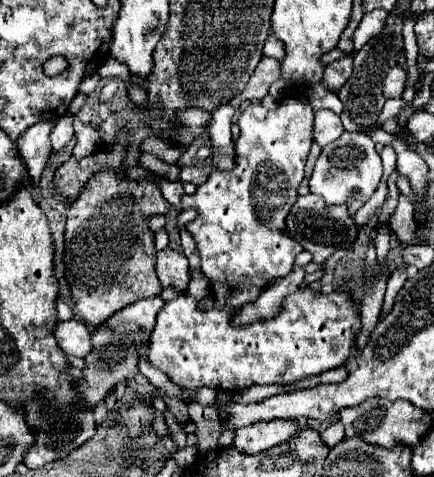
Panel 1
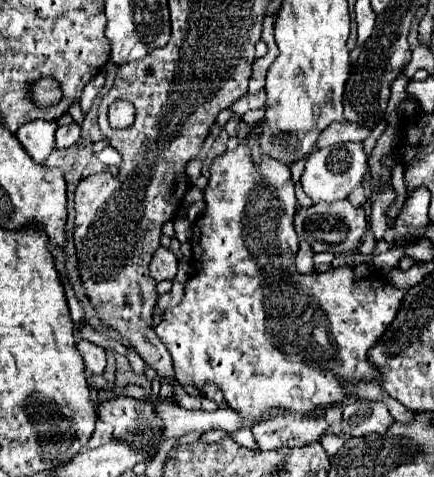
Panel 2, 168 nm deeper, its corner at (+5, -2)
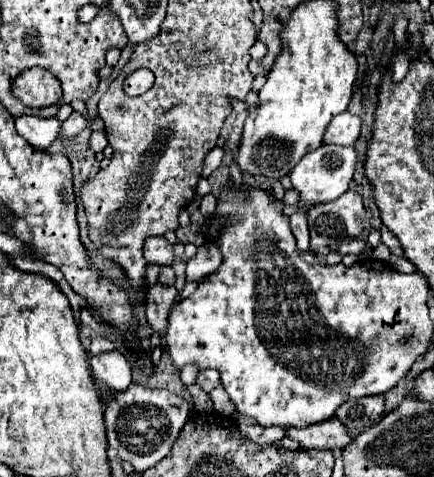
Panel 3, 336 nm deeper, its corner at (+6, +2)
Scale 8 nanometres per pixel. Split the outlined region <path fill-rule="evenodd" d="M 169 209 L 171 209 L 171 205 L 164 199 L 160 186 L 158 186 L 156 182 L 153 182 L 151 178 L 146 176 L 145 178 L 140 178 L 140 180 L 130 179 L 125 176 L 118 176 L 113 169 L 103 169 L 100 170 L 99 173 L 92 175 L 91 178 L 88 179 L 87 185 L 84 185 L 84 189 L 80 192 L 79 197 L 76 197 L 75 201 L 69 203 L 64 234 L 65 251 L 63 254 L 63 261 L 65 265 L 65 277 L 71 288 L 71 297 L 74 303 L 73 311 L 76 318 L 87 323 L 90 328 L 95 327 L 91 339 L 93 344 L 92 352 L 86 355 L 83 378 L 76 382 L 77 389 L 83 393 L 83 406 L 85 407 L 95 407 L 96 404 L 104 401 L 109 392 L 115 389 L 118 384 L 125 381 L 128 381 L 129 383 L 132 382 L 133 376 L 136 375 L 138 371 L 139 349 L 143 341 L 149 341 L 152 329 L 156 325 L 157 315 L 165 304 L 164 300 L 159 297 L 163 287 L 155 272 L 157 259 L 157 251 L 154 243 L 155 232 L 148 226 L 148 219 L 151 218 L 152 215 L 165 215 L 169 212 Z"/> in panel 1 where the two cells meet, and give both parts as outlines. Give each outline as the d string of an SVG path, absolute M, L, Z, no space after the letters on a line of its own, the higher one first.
M103 169L88 179L79 197L69 203L65 220L63 261L76 318L87 323L90 328L98 327L124 307L161 294L163 287L155 272L155 232L148 226L148 219L152 215L165 215L169 209L171 205L164 199L160 186L148 176L135 180L118 176L113 169Z
M159 296L138 300L113 314L101 326L95 327L91 339L92 352L86 355L83 378L76 382L77 389L84 396L83 406L95 407L104 401L118 384L125 381L132 382L133 376L138 371L139 349L143 341L149 341L152 329L156 325L157 315L164 304L164 300Z

